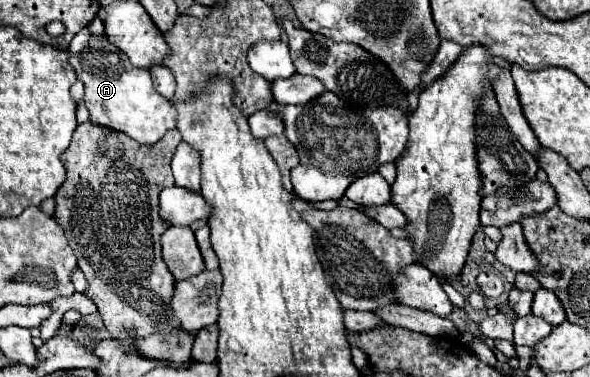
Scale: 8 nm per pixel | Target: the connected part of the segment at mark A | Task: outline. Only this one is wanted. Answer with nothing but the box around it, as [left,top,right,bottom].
[71,35,175,145]

